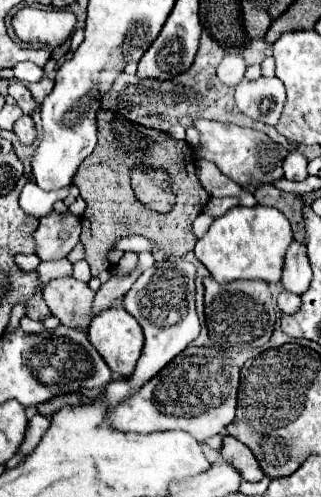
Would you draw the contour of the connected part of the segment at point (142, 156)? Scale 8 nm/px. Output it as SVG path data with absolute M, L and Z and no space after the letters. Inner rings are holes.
M102 107L98 109L96 119L98 119L98 145L92 151L92 155L88 155L84 163L80 163L74 175L74 185L80 189L82 199L88 203L86 213L82 215L80 241L86 249L86 261L90 263L92 277L112 269L108 253L120 239L128 235L138 233L144 235L146 239L156 241L153 257L157 262L169 256L182 257L188 251L192 251L196 241L196 237L192 235L192 221L196 219L198 213L202 213L202 209L210 199L210 195L196 177L194 149L186 141L172 139L164 131L140 127L138 123L128 123L128 119L122 119L122 115L116 115L114 111ZM140 163L146 167L164 169L168 173L170 189L176 197L172 211L156 213L136 199L131 185L130 171ZM124 215L132 219L128 225L124 225Z

